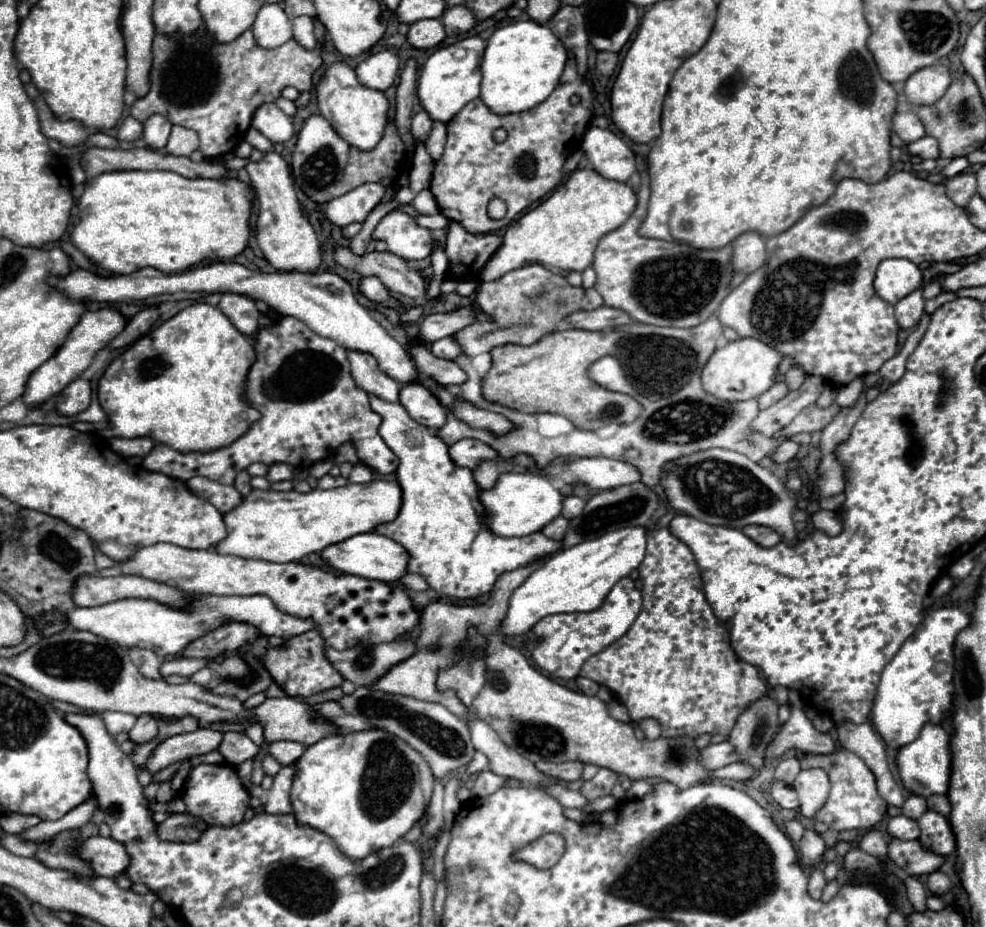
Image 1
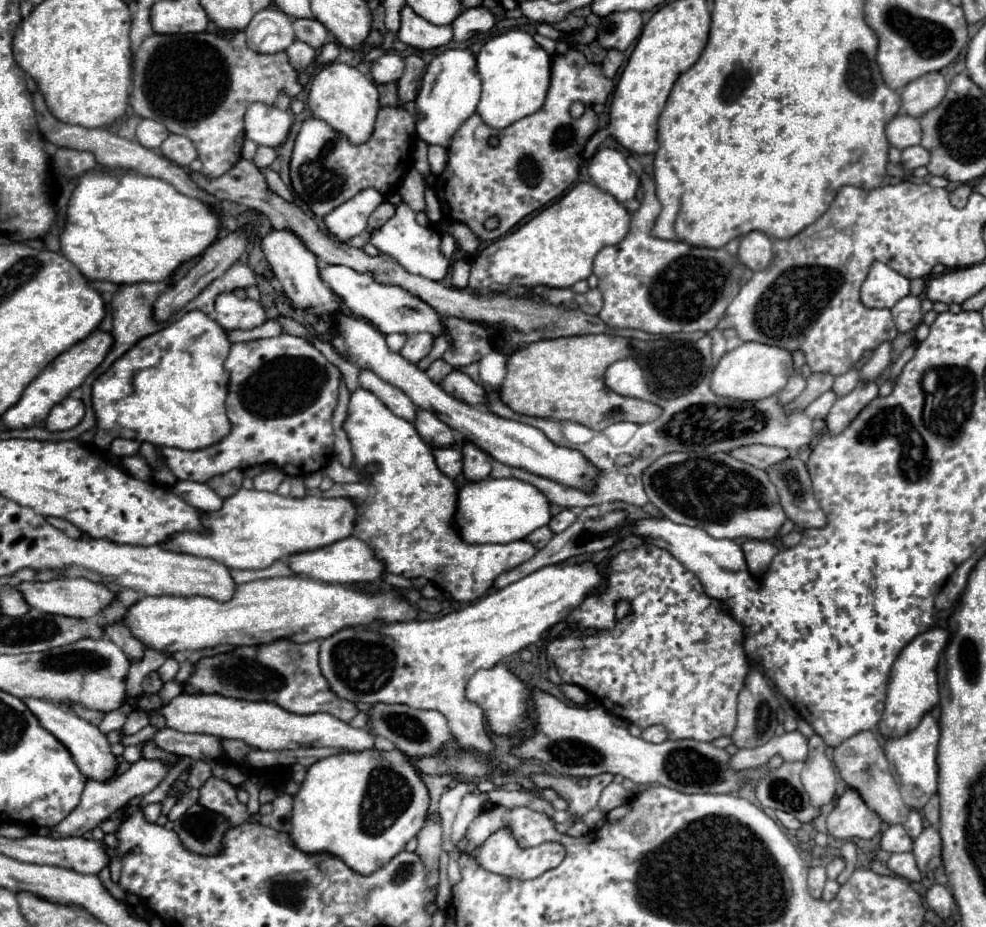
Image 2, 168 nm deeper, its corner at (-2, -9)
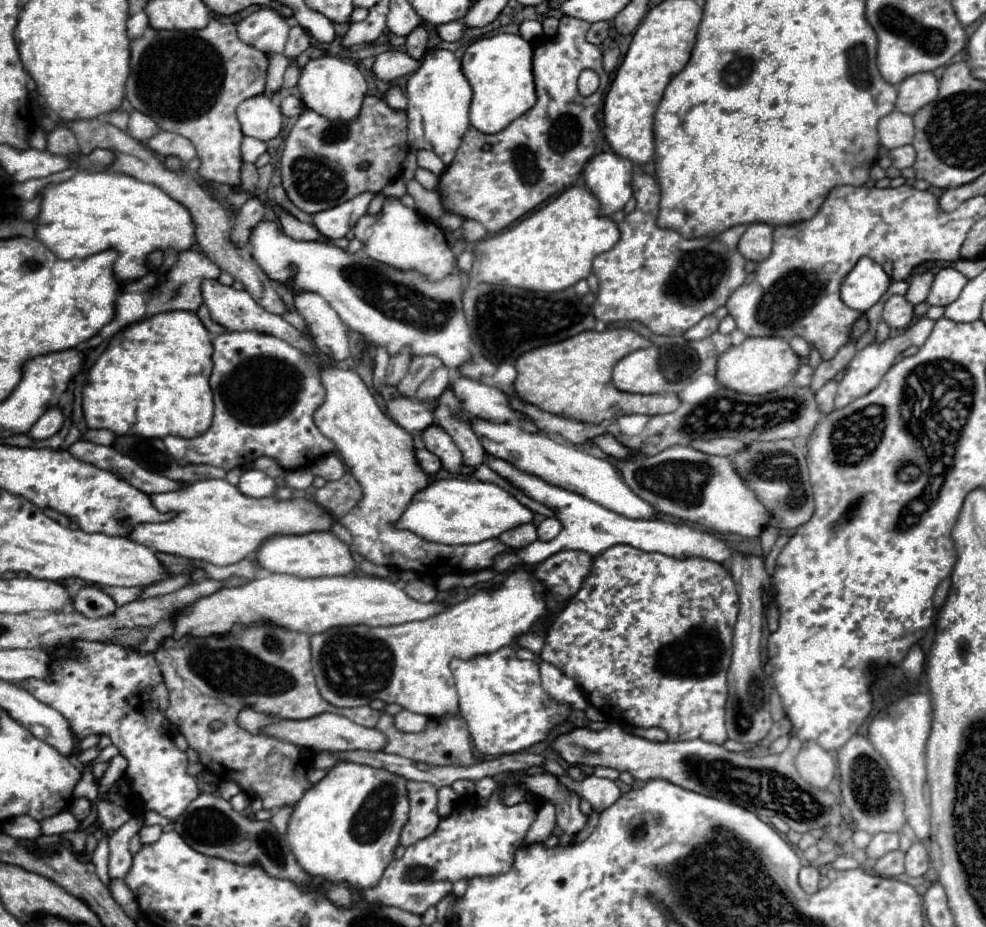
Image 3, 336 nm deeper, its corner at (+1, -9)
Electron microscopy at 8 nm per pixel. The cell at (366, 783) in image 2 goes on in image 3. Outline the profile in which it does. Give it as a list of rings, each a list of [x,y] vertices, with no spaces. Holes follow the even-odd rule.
[[[341,762],[297,802],[285,838],[309,876],[365,890],[381,880],[393,860],[407,810],[405,778],[387,770]]]

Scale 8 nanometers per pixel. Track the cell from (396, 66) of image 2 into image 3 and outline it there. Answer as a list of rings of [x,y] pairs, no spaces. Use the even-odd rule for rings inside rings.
[[[389,50],[389,52],[383,52],[375,58],[375,64],[373,64],[373,72],[379,80],[385,80],[385,82],[393,82],[395,78],[399,76],[405,76],[405,74],[413,74],[417,68],[421,66],[419,60],[411,58],[407,52],[399,52],[399,50]]]

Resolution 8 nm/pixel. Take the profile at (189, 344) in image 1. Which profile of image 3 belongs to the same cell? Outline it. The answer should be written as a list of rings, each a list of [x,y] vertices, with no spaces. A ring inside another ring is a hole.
[[[173,310],[173,312],[163,312],[163,314],[155,314],[151,318],[139,320],[133,326],[125,326],[119,334],[115,334],[105,352],[97,358],[97,362],[91,366],[89,376],[87,376],[87,384],[83,388],[83,418],[87,428],[107,428],[115,434],[137,434],[143,438],[165,438],[167,434],[179,434],[183,438],[191,438],[191,434],[203,434],[203,430],[207,430],[207,426],[211,426],[211,414],[213,414],[213,402],[211,402],[211,388],[207,386],[207,378],[211,376],[211,336],[205,330],[205,326],[201,324],[199,316],[195,312],[189,310]]]

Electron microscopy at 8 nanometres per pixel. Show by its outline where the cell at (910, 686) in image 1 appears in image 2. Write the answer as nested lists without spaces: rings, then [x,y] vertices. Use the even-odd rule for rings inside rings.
[[[930,628],[922,634],[918,634],[896,658],[886,690],[886,708],[878,722],[878,728],[886,740],[890,738],[902,738],[902,734],[908,734],[918,726],[918,722],[938,704],[940,692],[938,692],[938,662],[940,654],[948,644],[948,630],[944,628]]]

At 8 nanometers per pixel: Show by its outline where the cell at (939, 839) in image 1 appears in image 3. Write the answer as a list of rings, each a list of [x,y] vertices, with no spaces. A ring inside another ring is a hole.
[[[915,842],[905,854],[905,874],[907,876],[923,876],[929,868],[929,852],[923,842]]]

